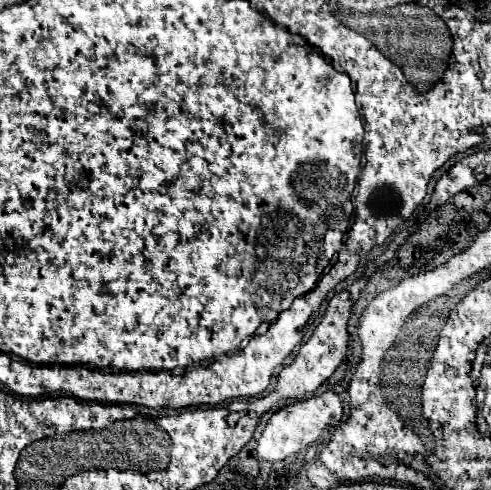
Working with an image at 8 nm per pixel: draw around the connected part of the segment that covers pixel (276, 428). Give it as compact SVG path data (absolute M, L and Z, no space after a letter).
M327 390L321 396L313 396L309 400L289 404L269 418L265 430L259 438L259 444L257 444L257 458L267 460L267 462L285 460L287 456L303 450L309 444L313 444L325 428L339 424L341 418L343 418L341 398L333 390Z

